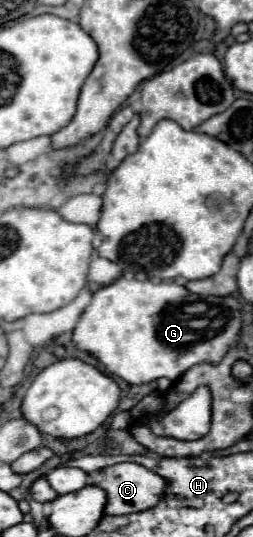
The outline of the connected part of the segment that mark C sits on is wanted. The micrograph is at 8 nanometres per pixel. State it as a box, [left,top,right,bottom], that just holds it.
[93,463,165,515]

